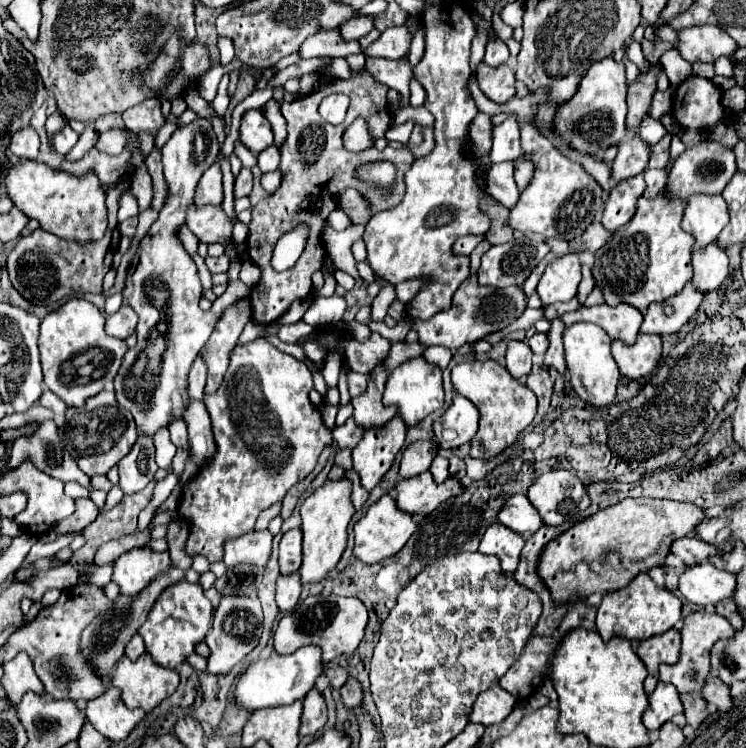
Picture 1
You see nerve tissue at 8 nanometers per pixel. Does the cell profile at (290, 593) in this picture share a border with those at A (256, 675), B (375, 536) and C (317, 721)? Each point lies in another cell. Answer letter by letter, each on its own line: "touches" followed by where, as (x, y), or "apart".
A: apart
B: apart
C: apart

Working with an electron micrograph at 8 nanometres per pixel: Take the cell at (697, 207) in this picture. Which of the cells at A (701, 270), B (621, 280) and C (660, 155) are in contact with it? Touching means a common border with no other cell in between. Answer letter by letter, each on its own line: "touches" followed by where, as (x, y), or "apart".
A: touches (706, 245)
B: touches (684, 229)
C: apart

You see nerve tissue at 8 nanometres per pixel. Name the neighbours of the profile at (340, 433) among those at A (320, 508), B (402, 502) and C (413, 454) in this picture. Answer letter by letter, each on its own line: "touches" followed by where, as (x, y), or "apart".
A: apart
B: apart
C: apart

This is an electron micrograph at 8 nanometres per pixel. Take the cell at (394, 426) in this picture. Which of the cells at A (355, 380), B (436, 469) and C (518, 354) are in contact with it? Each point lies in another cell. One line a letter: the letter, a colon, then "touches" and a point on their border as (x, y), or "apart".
A: apart
B: apart
C: apart

